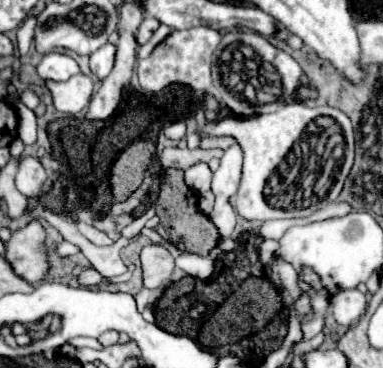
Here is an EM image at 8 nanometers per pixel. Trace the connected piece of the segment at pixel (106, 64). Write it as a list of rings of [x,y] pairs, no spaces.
[[[107,43],[103,45],[101,49],[97,49],[93,55],[91,55],[91,73],[103,81],[111,69],[113,69],[113,61],[115,61],[115,45]]]

